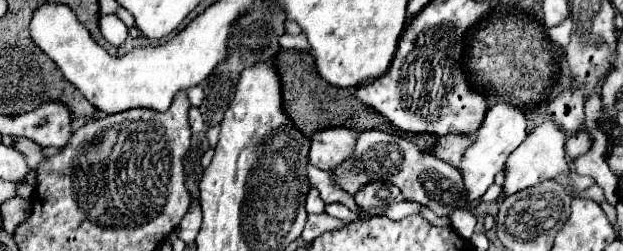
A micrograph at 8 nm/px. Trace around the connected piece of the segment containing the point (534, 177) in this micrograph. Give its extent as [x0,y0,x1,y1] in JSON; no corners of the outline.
[503,122,595,194]

